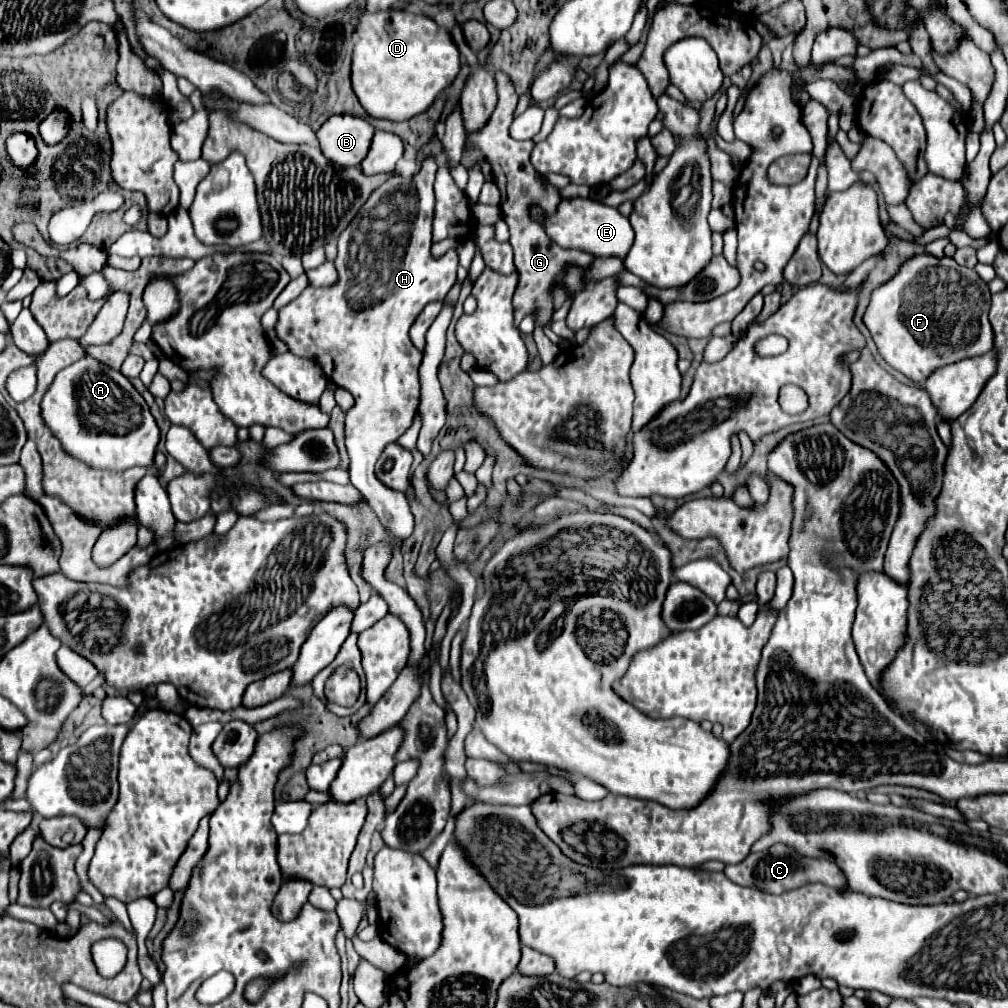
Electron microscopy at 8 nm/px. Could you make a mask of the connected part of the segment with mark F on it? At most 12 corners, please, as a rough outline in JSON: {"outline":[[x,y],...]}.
{"outline":[[907,257],[863,323],[917,383],[995,335],[973,269]]}

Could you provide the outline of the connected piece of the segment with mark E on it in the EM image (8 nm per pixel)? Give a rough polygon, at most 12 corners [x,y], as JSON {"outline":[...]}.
{"outline":[[561,199],[555,213],[531,205],[561,247],[625,257],[633,231],[615,207]]}

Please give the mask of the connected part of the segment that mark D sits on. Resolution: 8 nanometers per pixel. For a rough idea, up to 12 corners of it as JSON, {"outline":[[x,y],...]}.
{"outline":[[365,11],[351,85],[375,119],[429,109],[459,73],[431,17]]}

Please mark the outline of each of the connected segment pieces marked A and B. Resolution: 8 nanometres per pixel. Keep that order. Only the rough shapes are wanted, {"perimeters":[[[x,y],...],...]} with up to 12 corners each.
{"perimeters":[[[85,355],[57,373],[41,417],[65,453],[123,471],[161,433],[121,371]],[[331,115],[317,139],[323,155],[359,165],[375,129],[353,115]]]}

